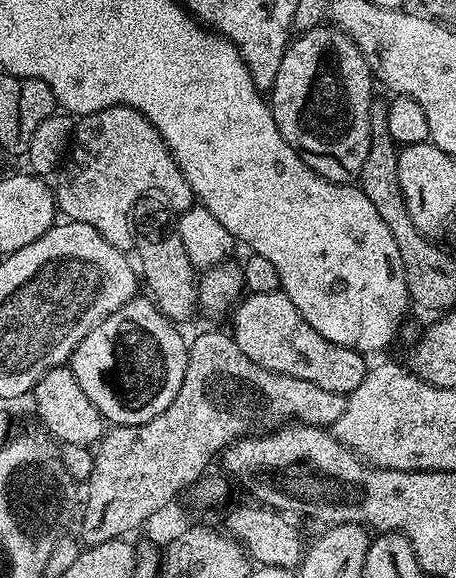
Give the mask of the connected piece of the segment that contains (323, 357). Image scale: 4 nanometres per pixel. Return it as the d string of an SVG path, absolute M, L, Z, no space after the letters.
M281 291L277 293L247 292L235 304L232 310L233 317L232 336L240 347L240 351L244 351L244 355L248 355L248 359L252 359L252 363L256 363L268 371L280 375L292 375L292 379L304 379L308 383L316 383L316 387L324 387L324 391L336 391L347 395L356 387L360 387L360 383L366 378L367 358L355 349L340 347L336 343L324 339L324 335L320 335L320 331L316 331L316 327L308 324L300 315L300 311L296 311L292 299L288 299L286 293Z

